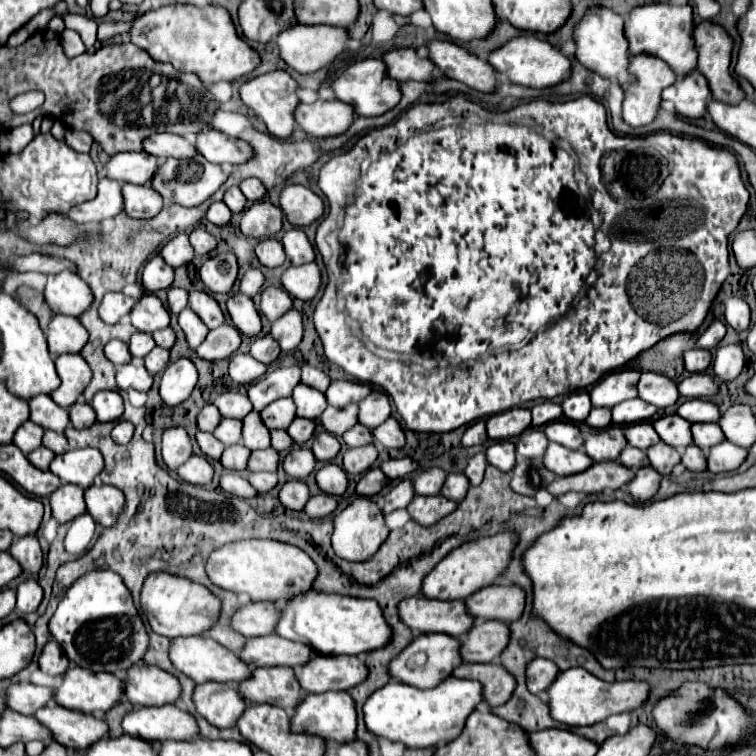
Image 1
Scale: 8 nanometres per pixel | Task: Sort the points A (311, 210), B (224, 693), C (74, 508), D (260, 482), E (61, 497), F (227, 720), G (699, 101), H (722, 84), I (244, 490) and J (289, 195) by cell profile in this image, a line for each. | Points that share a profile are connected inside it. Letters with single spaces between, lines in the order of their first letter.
A J
B F
C E
D
G
H
I

